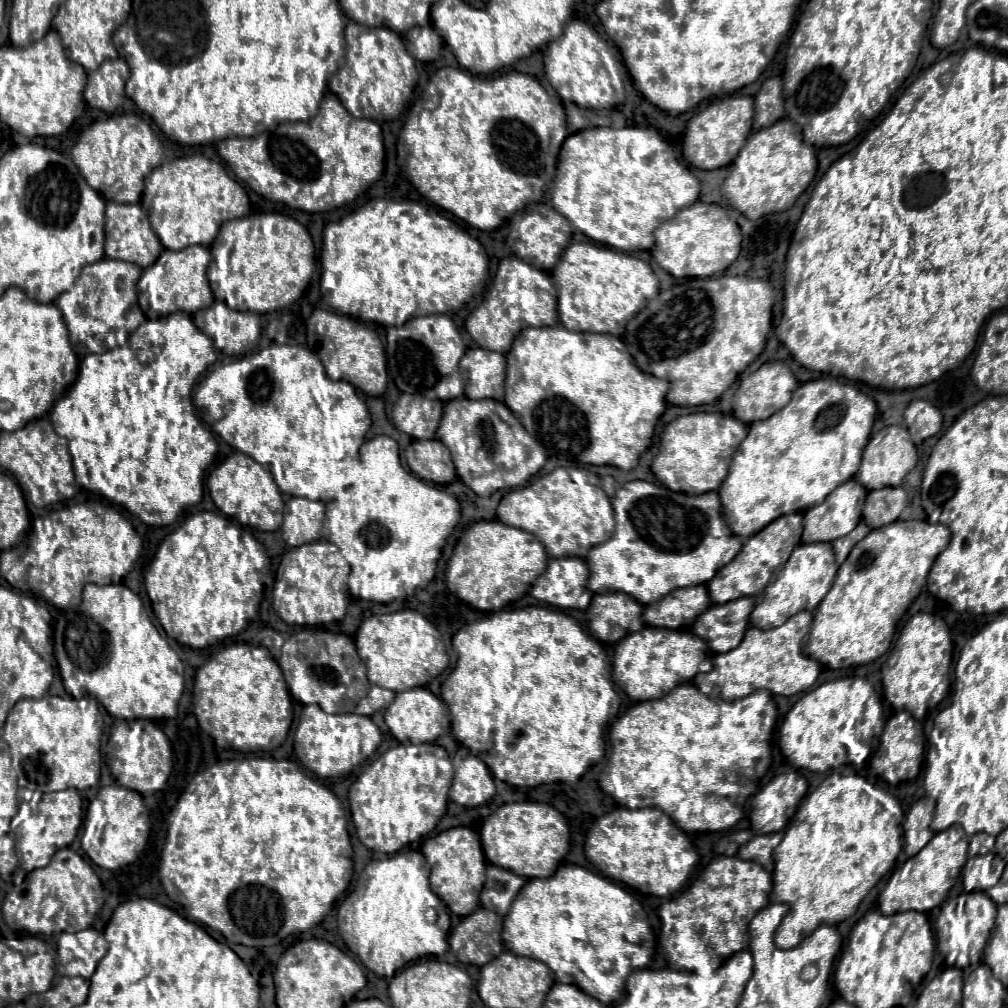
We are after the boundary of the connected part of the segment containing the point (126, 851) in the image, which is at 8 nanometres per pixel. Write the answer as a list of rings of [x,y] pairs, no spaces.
[[[104,786],[90,802],[83,821],[81,848],[90,861],[101,868],[122,868],[132,864],[146,848],[150,836],[148,808],[138,792],[124,786]]]

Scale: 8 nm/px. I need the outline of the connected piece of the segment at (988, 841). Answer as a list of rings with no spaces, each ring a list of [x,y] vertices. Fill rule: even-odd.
[[[980,832],[980,834],[974,834],[969,843],[969,857],[988,853],[994,847],[995,840],[995,837],[984,834],[984,832]]]

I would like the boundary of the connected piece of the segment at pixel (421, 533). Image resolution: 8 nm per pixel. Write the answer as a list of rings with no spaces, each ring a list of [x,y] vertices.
[[[364,436],[364,444],[358,448],[358,460],[354,460],[350,468],[344,468],[344,470],[342,470],[342,478],[348,478],[348,480],[352,480],[352,482],[350,482],[348,488],[340,490],[332,502],[326,504],[326,526],[328,526],[328,540],[340,548],[342,556],[346,558],[346,562],[348,562],[350,568],[352,568],[350,580],[348,580],[350,594],[356,596],[356,598],[362,598],[362,600],[388,604],[388,602],[394,602],[396,598],[406,598],[406,596],[412,596],[416,590],[426,588],[428,582],[430,582],[430,580],[434,578],[434,574],[436,574],[436,566],[438,566],[438,558],[440,558],[440,554],[442,554],[442,548],[444,548],[448,536],[452,534],[452,530],[456,528],[456,524],[458,524],[458,520],[460,520],[460,504],[458,504],[456,496],[449,494],[443,487],[436,487],[430,482],[416,478],[412,472],[408,472],[408,470],[400,464],[398,444],[396,444],[396,440],[392,440],[390,436],[374,436],[372,440],[366,440],[366,436]]]

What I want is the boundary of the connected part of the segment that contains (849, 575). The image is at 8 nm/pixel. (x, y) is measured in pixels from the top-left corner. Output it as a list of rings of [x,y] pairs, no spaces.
[[[898,520],[862,538],[840,566],[830,592],[814,610],[808,636],[810,658],[828,668],[846,668],[868,664],[886,654],[898,620],[918,598],[934,558],[948,542],[948,526],[924,520]]]

